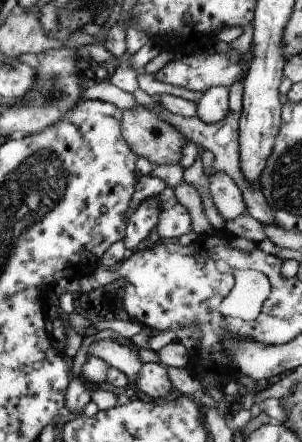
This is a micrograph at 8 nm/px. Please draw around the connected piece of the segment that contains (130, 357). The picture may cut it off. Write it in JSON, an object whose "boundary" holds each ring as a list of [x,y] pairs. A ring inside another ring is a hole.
{"boundary":[[[109,338],[103,340],[97,340],[88,347],[88,356],[95,355],[95,357],[101,357],[109,363],[110,366],[117,368],[123,372],[127,378],[129,386],[133,387],[137,392],[137,396],[142,400],[145,399],[136,388],[137,377],[139,377],[139,371],[143,369],[144,361],[139,355],[139,348],[137,346],[125,345],[117,343]]]}

